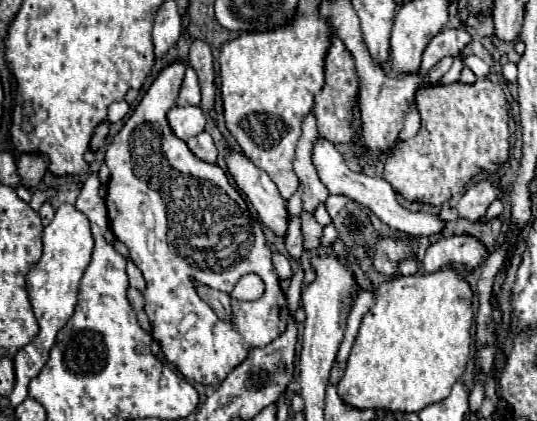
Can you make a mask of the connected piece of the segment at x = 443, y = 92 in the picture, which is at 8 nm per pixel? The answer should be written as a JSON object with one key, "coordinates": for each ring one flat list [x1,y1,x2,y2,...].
{"coordinates":[[477,80,475,84,435,84,421,88,417,94,417,108,421,114,421,130,409,140,397,140,393,153,384,163,383,178,409,202,441,206,459,194,467,182,481,172,495,174,509,158,511,130,509,130,509,104,499,84,491,80]]}

